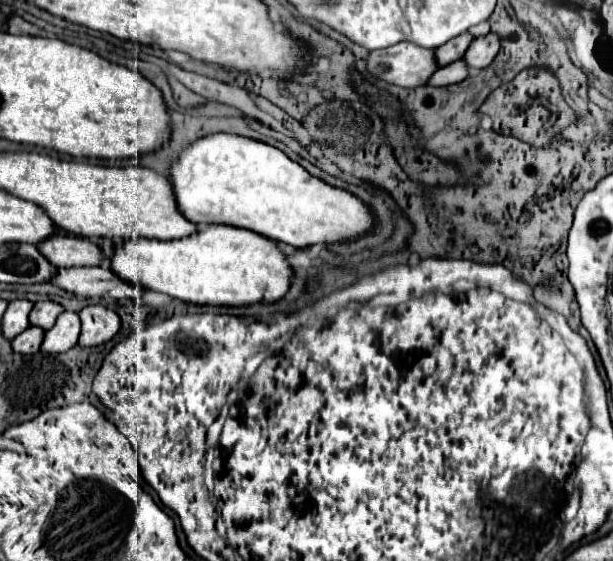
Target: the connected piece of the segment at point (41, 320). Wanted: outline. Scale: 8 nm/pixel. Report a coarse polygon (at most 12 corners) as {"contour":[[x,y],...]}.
{"contour":[[36,302],[30,324],[50,330],[64,308],[60,304]]}

